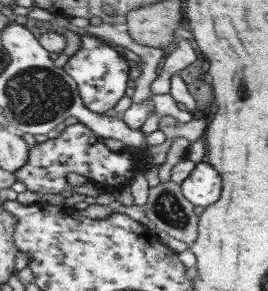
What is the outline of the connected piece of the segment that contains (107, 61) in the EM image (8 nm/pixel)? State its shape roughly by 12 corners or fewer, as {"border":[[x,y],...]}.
{"border":[[81,36],[64,69],[101,115],[132,87],[120,48]]}

